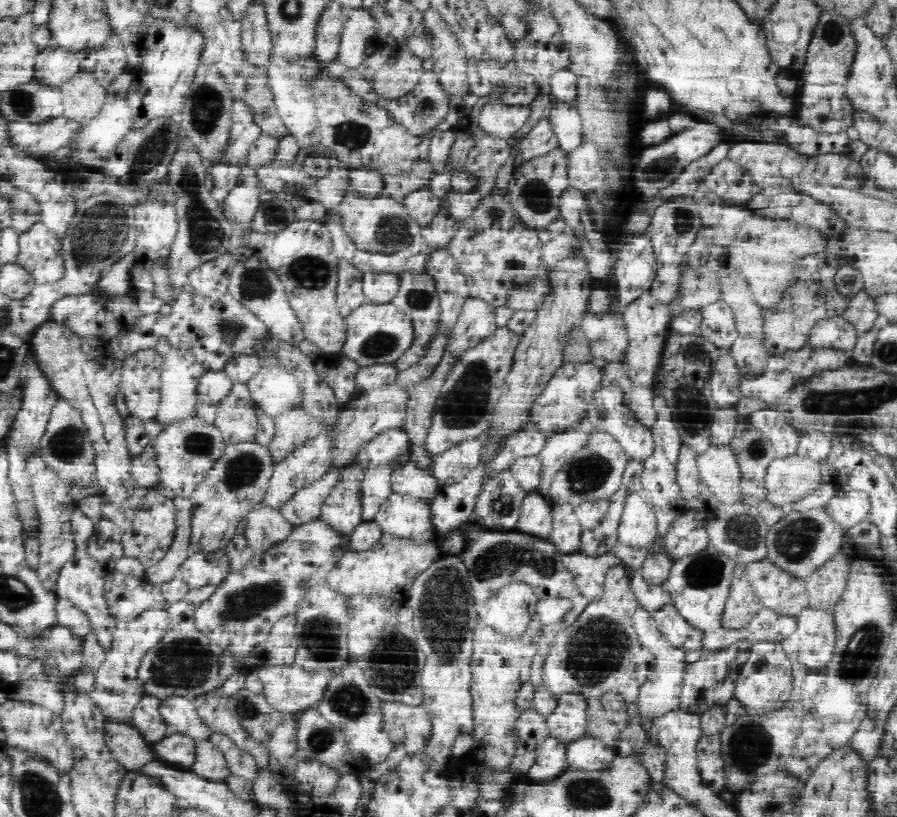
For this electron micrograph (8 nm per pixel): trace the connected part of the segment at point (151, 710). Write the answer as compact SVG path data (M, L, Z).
M144 694L136 703L130 722L134 728L137 728L144 735L146 742L151 744L168 735L167 726L163 723L158 712L159 702L160 699Z

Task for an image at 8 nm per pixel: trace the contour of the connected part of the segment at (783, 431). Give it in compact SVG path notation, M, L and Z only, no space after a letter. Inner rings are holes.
M760 410L747 416L750 418L750 424L756 430L759 430L764 437L771 443L773 452L778 457L796 453L796 444L799 443L801 430L796 430L792 425L782 420L783 415L779 411Z

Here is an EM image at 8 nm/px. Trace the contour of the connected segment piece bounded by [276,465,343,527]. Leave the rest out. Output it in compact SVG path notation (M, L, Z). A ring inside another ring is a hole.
M332 465L313 485L305 485L293 494L293 498L277 511L293 526L297 527L319 518L321 506L340 481L342 466Z

